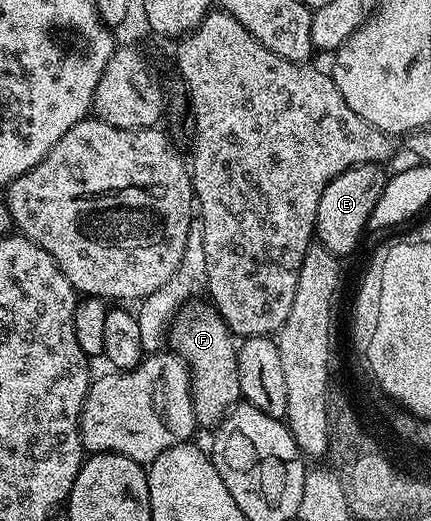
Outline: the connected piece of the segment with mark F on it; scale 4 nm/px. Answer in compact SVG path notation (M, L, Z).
M204 304L193 312L186 311L178 317L169 331L169 346L187 363L191 371L191 399L195 420L200 427L214 428L223 421L227 411L240 401L239 377L237 376L236 343L214 306Z

